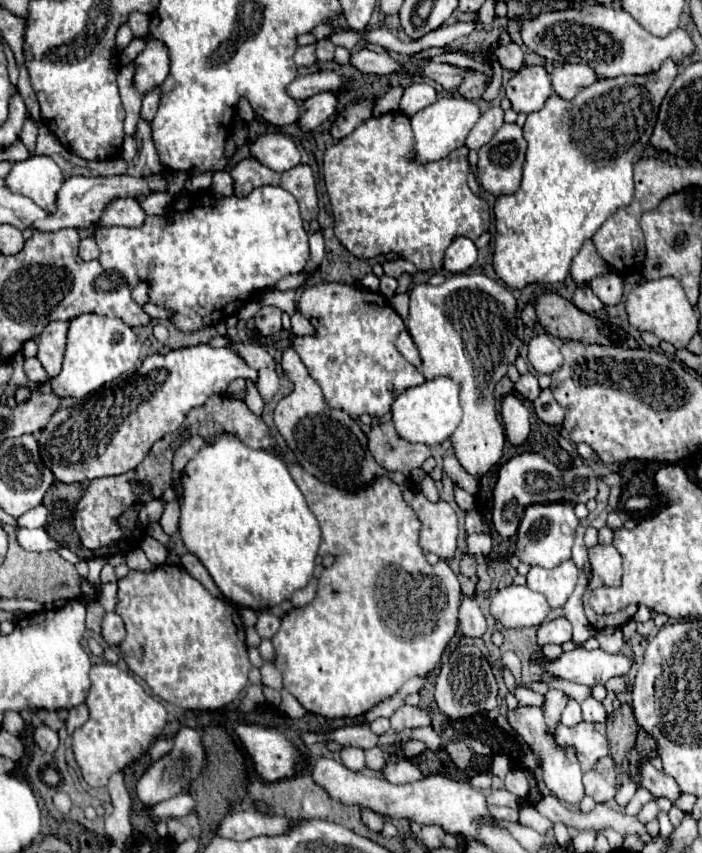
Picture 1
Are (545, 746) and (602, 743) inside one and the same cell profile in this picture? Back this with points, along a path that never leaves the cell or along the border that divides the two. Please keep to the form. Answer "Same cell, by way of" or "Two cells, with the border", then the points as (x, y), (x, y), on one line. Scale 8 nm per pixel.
Two cells, with the border (553, 733), (553, 739), (556, 740), (558, 746), (573, 751), (578, 762), (580, 762), (583, 772)

